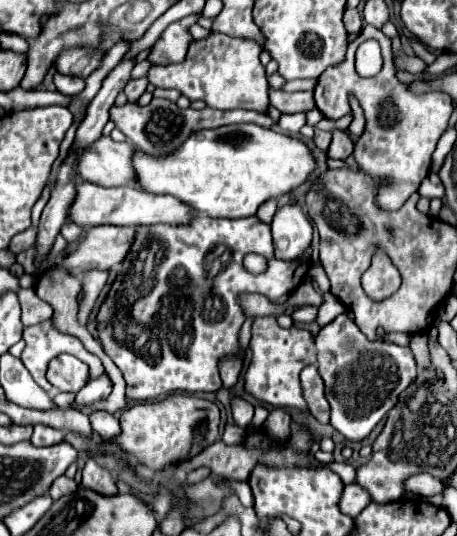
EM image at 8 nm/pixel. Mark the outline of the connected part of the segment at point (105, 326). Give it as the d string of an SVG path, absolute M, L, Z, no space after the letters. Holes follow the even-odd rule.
M194 215L192 221L188 225L142 225L136 227L136 237L132 241L132 249L128 259L122 261L124 271L120 271L104 299L104 303L100 305L98 313L96 313L96 329L98 329L98 339L102 343L104 353L118 365L118 369L124 373L126 381L126 397L133 401L150 401L174 393L174 391L188 391L188 393L198 393L198 391L218 391L222 387L220 381L220 373L218 373L218 359L222 355L228 353L236 353L238 351L238 331L244 323L244 313L238 305L238 295L240 293L262 293L266 295L270 301L280 301L284 295L288 295L290 291L294 291L306 277L308 271L308 261L312 255L312 247L308 247L308 253L304 253L304 257L300 257L300 261L280 261L274 257L274 249L272 249L272 235L270 235L270 225L262 223L256 215L252 217L242 217L242 219L212 219L208 215ZM246 253L264 253L268 257L268 271L262 275L252 275L242 267L242 257ZM152 263L162 263L158 273L152 277Z

